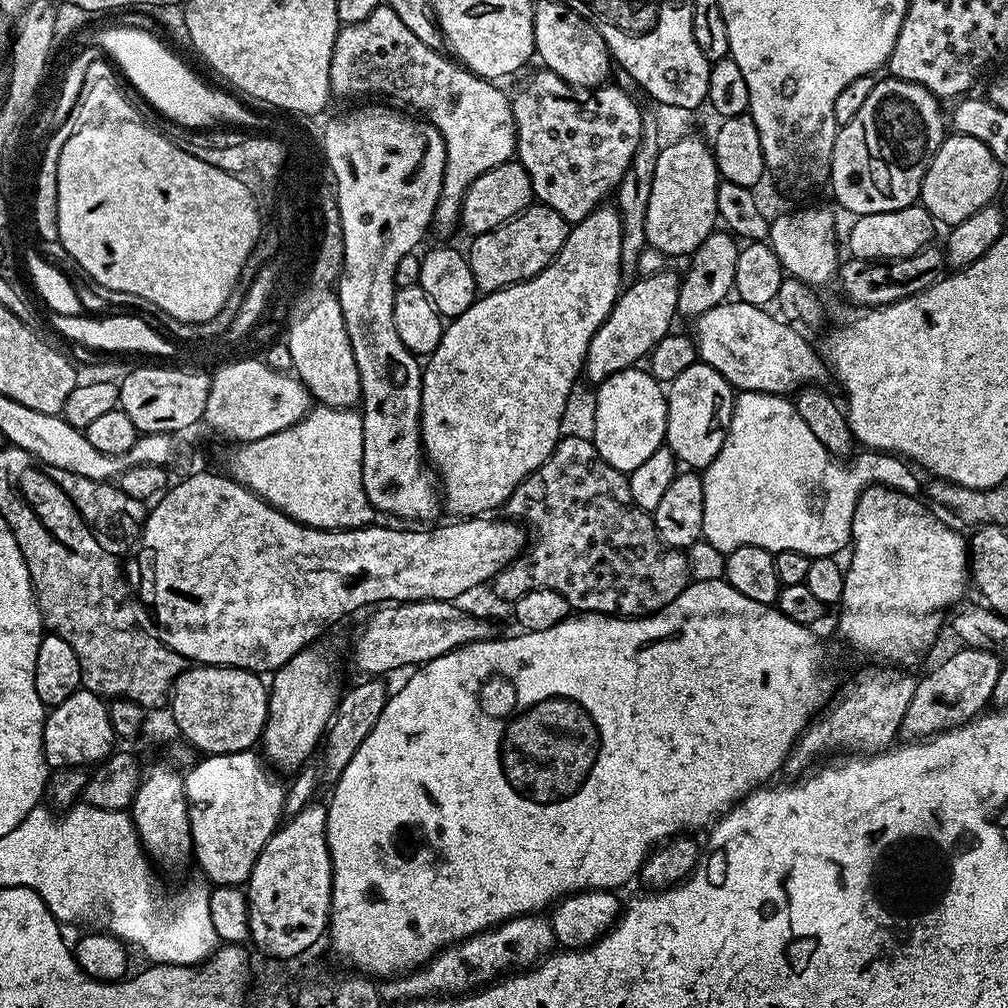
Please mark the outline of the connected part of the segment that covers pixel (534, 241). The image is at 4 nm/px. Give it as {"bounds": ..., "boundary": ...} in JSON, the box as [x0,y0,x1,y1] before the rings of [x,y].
{"bounds":[466,202,569,293],"boundary":[[[536,202],[499,228],[491,228],[480,236],[471,237],[472,245],[466,248],[466,255],[477,289],[481,293],[497,292],[537,276],[556,257],[558,250],[562,250],[569,227],[569,221],[544,204]]]}

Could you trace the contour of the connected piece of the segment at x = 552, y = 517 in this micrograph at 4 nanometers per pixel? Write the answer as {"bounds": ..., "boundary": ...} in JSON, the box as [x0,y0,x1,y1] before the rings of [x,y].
{"bounds":[490,435,690,618],"boundary":[[[561,435],[560,441],[556,443],[556,448],[550,454],[550,458],[546,458],[546,462],[542,462],[542,466],[538,466],[538,470],[531,472],[516,487],[514,494],[510,494],[506,511],[508,511],[507,515],[509,517],[523,522],[529,529],[531,529],[530,527],[536,528],[536,541],[533,544],[531,541],[527,545],[526,550],[521,552],[515,560],[510,561],[490,582],[490,589],[492,588],[493,594],[498,599],[505,600],[508,606],[515,605],[516,600],[522,598],[522,594],[530,594],[530,590],[546,590],[549,588],[558,594],[562,594],[562,598],[566,598],[569,609],[575,610],[577,613],[599,614],[617,618],[639,618],[656,612],[659,608],[664,608],[670,602],[674,602],[674,598],[678,598],[678,594],[682,594],[682,590],[690,582],[690,561],[687,555],[681,549],[668,548],[660,541],[656,524],[652,521],[652,513],[642,510],[634,502],[634,498],[628,489],[627,475],[618,470],[614,470],[614,466],[606,463],[602,458],[602,454],[598,454],[596,445],[592,443],[587,435]]]}

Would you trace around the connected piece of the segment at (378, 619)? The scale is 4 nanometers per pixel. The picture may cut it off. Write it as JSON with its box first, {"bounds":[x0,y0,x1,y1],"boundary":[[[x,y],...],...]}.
{"bounds":[352,600,493,678],"boundary":[[[415,600],[409,604],[393,603],[391,606],[380,606],[376,612],[360,628],[356,641],[352,644],[352,660],[360,674],[367,674],[372,678],[380,678],[383,672],[392,672],[395,668],[408,668],[428,664],[442,654],[450,653],[454,649],[463,648],[475,641],[489,640],[493,637],[491,624],[472,614],[461,612],[457,603],[446,600]]]}

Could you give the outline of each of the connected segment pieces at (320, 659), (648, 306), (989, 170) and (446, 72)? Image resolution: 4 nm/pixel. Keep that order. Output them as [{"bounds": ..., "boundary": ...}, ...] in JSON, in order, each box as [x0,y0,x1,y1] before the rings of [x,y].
[{"bounds":[262,646,342,774],"boundary":[[[316,646],[303,648],[271,673],[268,723],[264,725],[262,737],[263,755],[267,763],[276,770],[285,768],[288,774],[307,765],[312,760],[312,751],[321,747],[341,695],[342,688],[336,685],[335,666],[328,661],[327,654],[319,652]]]},{"bounds":[582,271,678,386],"boundary":[[[668,271],[641,275],[621,291],[606,322],[602,322],[594,338],[590,338],[582,376],[585,381],[588,379],[592,386],[600,385],[618,370],[639,365],[652,348],[658,346],[662,338],[673,331],[672,319],[677,319],[678,316],[678,276]]]},{"bounds":[919,134,1000,226],"boundary":[[[959,134],[945,135],[942,146],[934,154],[930,166],[920,183],[919,203],[932,215],[933,221],[951,226],[970,218],[974,210],[982,210],[982,206],[993,203],[1000,188],[1000,163],[978,142],[978,138]]]},{"bounds":[330,6,516,228],"boundary":[[[387,6],[376,8],[362,22],[341,27],[334,42],[334,54],[330,58],[330,86],[333,97],[339,96],[385,96],[400,104],[409,104],[413,113],[419,114],[433,124],[442,134],[446,162],[440,201],[436,203],[435,227],[456,228],[460,218],[460,204],[464,192],[476,178],[494,170],[494,166],[509,163],[516,156],[516,119],[512,113],[509,93],[504,93],[493,81],[475,76],[455,59],[443,56],[443,51],[426,46],[414,33],[406,30],[402,18]]]}]

